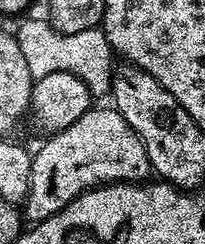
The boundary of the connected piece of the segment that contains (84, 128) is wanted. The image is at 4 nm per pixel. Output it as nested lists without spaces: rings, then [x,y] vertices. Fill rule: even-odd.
[[[90,108],[67,128],[50,133],[38,150],[32,151],[33,163],[27,196],[23,203],[23,218],[26,223],[36,224],[55,216],[71,200],[96,186],[115,182],[144,183],[150,177],[147,152],[135,136],[131,124],[112,108]]]

